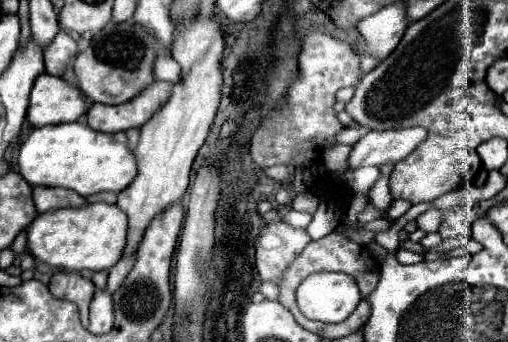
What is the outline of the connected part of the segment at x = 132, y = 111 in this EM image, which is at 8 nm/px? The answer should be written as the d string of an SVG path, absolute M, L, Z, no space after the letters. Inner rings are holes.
M155 80L129 102L117 106L93 104L85 114L87 124L105 134L139 128L165 102L165 96L169 96L169 82Z

